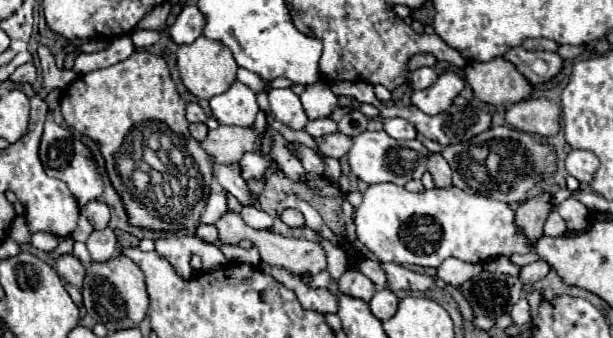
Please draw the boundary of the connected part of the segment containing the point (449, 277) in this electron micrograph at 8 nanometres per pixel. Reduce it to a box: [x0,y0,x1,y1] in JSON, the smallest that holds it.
[437,257,483,285]

